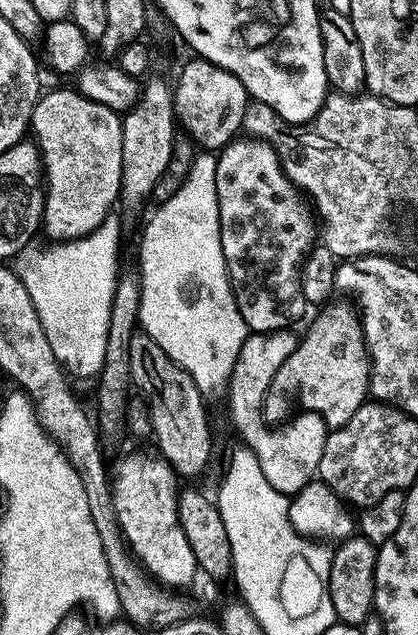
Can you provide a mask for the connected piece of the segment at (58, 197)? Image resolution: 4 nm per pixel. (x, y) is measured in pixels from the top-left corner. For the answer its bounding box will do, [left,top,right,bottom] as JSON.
[30,87,124,242]

